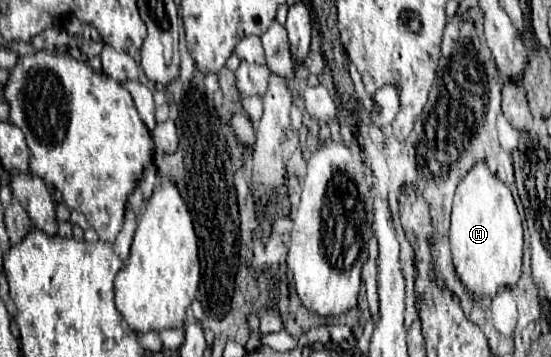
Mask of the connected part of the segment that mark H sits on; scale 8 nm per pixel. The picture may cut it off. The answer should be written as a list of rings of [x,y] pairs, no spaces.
[[[484,160],[476,162],[462,178],[452,202],[450,244],[456,274],[470,294],[492,298],[500,286],[512,286],[520,278],[522,266],[522,220],[510,188],[488,170]]]

